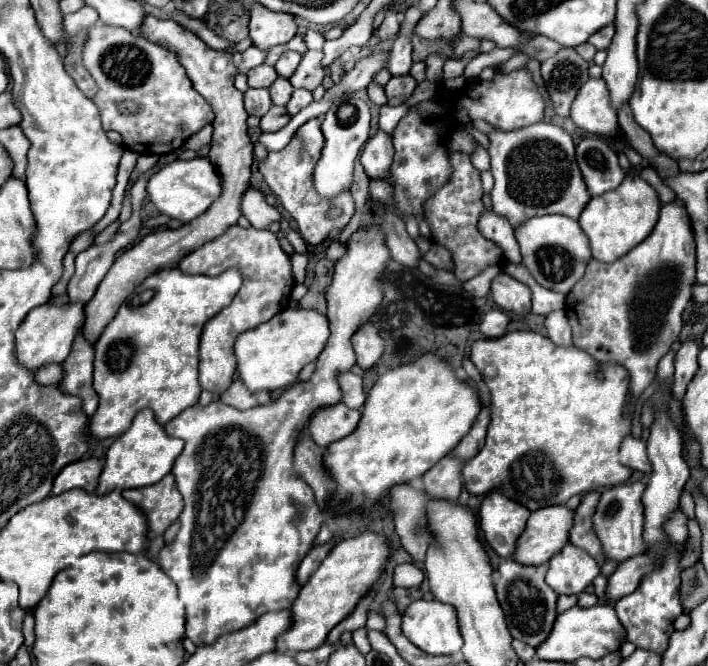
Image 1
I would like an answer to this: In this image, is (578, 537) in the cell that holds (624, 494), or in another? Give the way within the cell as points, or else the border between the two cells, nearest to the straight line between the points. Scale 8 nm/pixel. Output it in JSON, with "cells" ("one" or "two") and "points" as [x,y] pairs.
{"cells":"two","points":[[601,492],[594,515],[591,517],[591,523],[593,524],[595,535],[598,537],[599,543],[601,543],[605,561]]}

